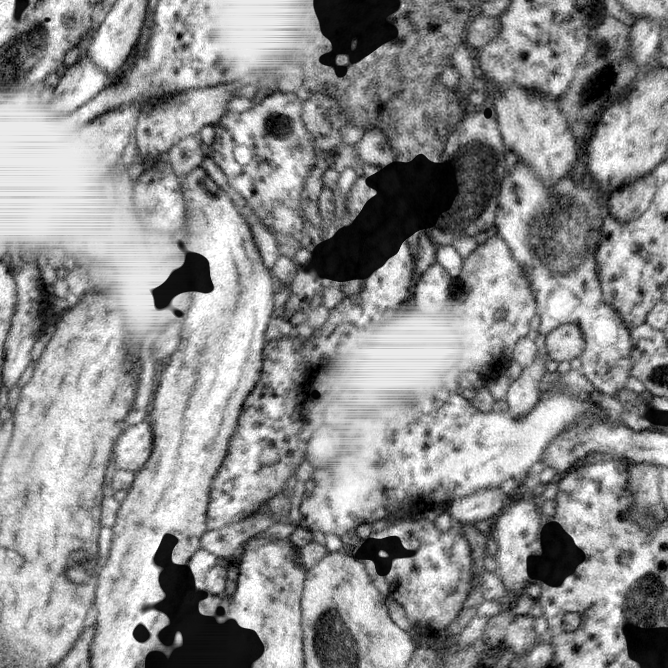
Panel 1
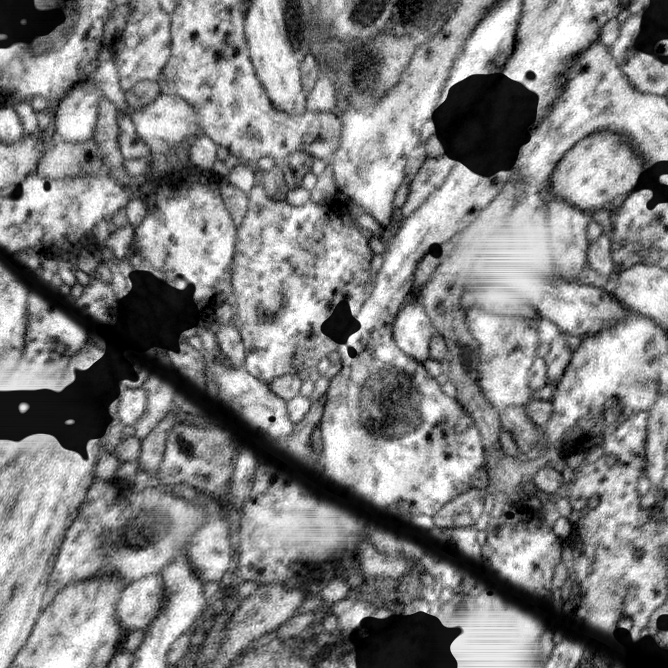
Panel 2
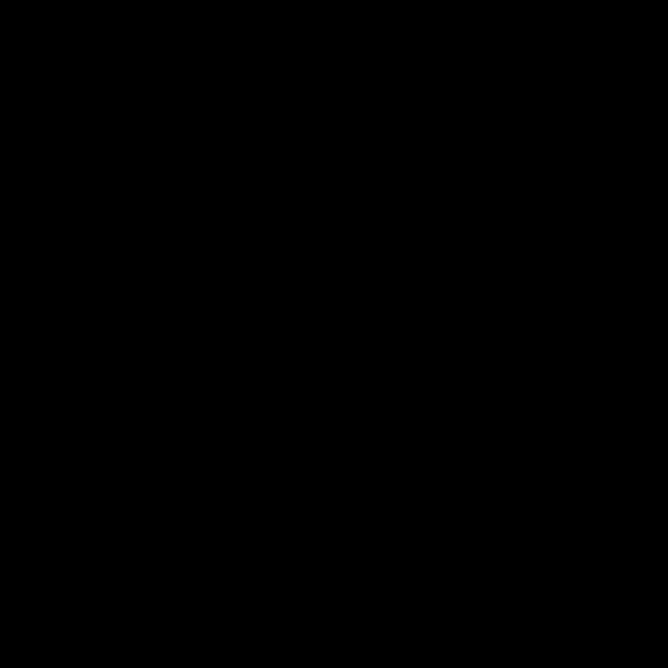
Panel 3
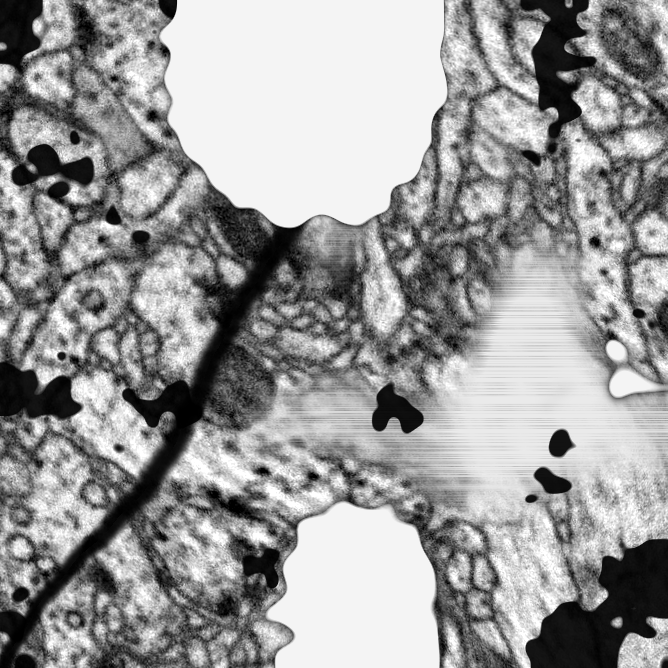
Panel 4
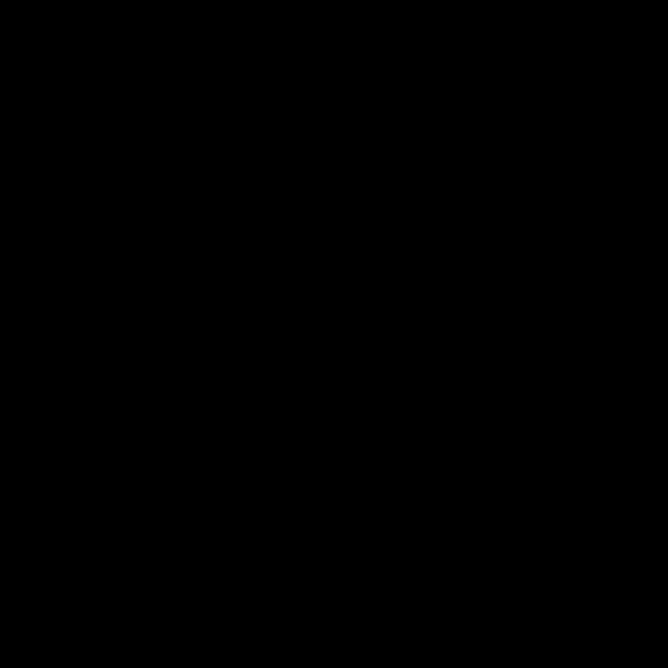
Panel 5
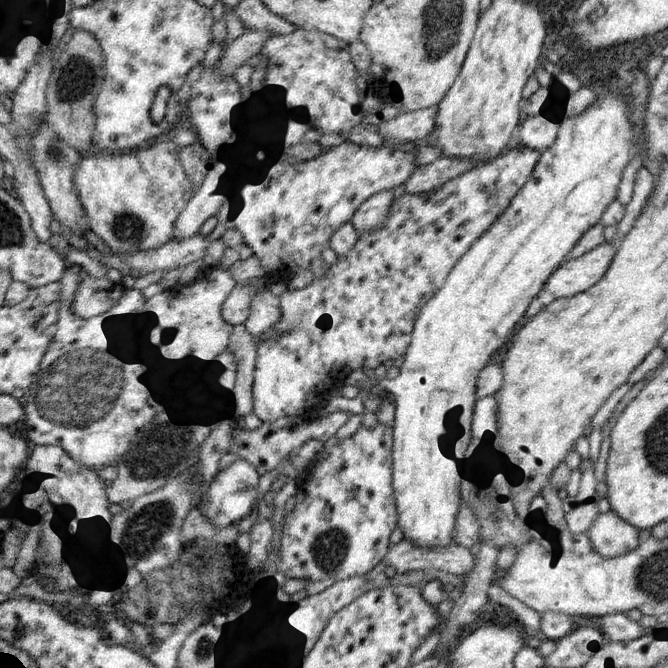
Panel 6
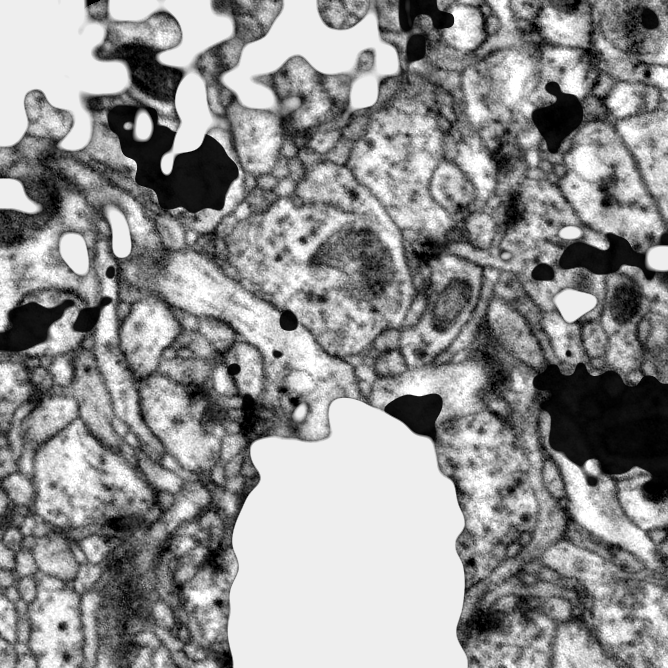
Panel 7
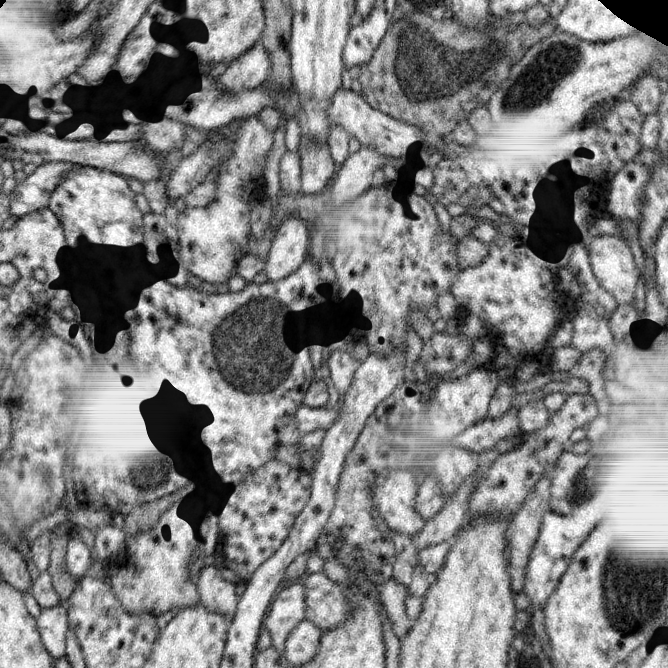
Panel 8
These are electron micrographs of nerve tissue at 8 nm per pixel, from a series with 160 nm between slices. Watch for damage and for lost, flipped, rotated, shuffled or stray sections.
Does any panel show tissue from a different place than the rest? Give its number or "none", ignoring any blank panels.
none

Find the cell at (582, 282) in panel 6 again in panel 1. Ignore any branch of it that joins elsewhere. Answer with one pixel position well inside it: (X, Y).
(132, 447)

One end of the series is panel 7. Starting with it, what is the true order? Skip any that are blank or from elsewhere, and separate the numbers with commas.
7, 2, 8, 4, 1, 6

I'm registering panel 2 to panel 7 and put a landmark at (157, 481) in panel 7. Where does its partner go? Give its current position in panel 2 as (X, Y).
(556, 399)

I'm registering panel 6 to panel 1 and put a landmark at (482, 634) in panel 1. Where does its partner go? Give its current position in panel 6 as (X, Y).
(271, 8)

